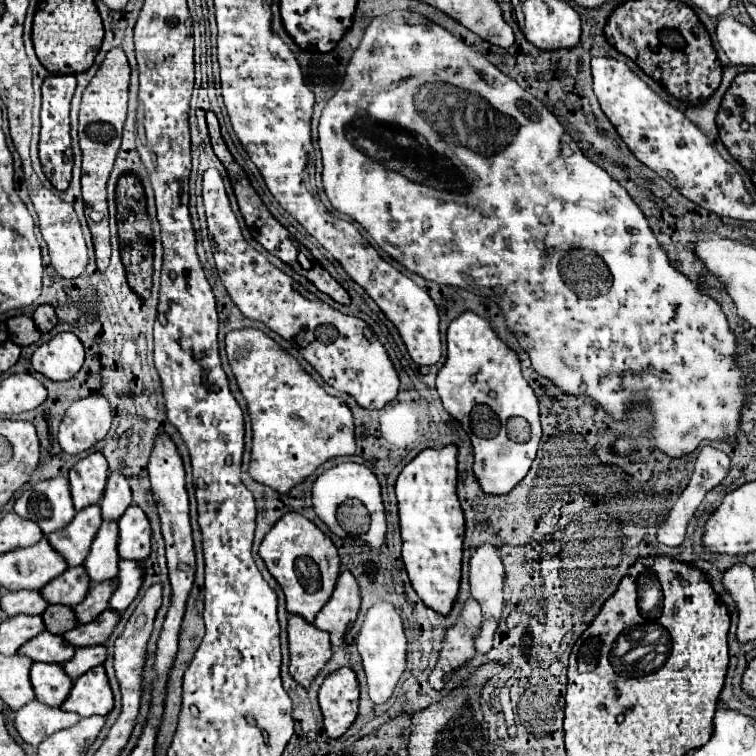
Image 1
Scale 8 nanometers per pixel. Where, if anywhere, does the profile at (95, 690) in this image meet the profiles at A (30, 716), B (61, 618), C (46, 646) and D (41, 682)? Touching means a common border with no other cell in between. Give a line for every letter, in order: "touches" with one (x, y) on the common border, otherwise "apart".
A: touches (71, 711)
B: apart
C: apart
D: touches (67, 695)

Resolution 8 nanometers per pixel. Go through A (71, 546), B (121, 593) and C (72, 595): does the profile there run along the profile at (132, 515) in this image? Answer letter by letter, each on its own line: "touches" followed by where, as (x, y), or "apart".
A: apart
B: touches (131, 559)
C: apart

